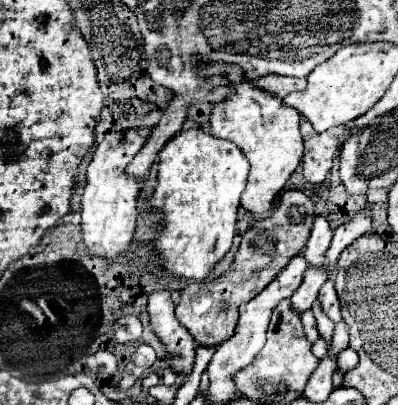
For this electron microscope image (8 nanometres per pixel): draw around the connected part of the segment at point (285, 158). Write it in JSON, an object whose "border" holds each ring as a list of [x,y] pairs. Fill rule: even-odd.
{"border":[[[231,65],[231,71],[225,75],[225,79],[229,81],[227,87],[231,89],[231,95],[225,101],[213,105],[209,117],[209,131],[213,137],[233,141],[249,159],[251,171],[245,191],[241,195],[241,207],[251,213],[263,213],[271,207],[271,201],[277,197],[289,175],[301,163],[301,115],[293,107],[285,105],[281,97],[271,95],[261,87],[255,87],[237,65]]]}

